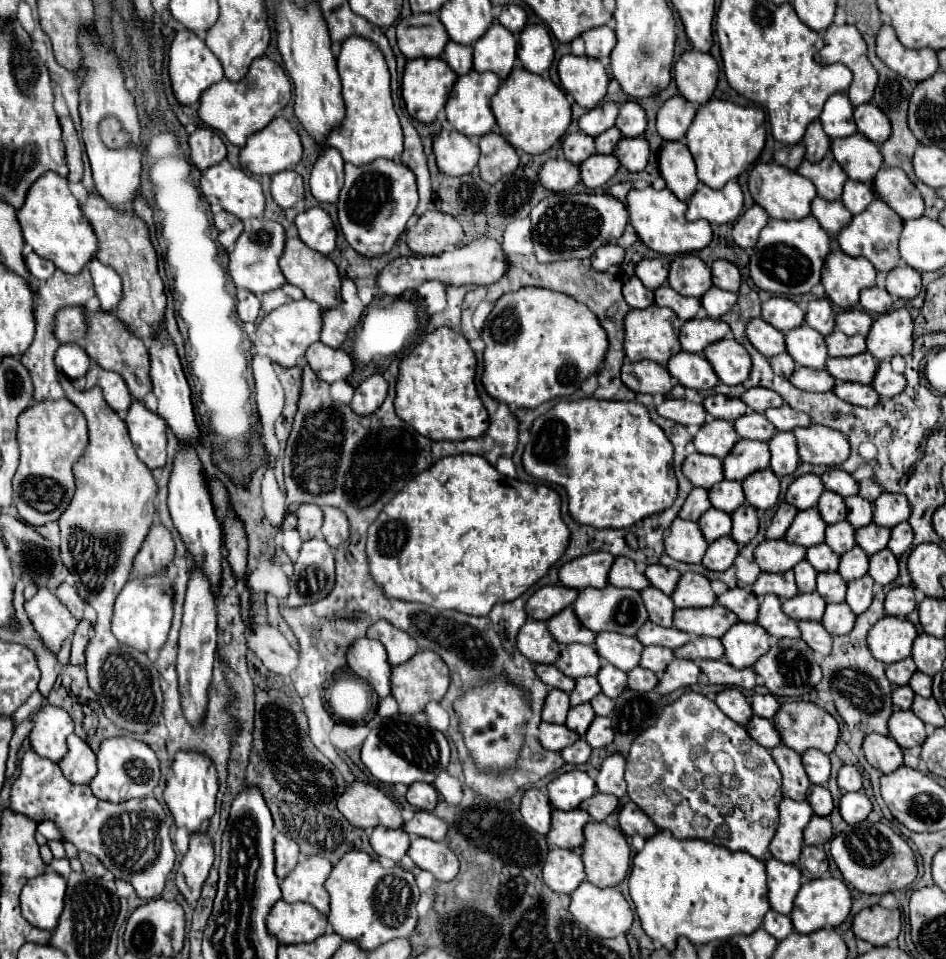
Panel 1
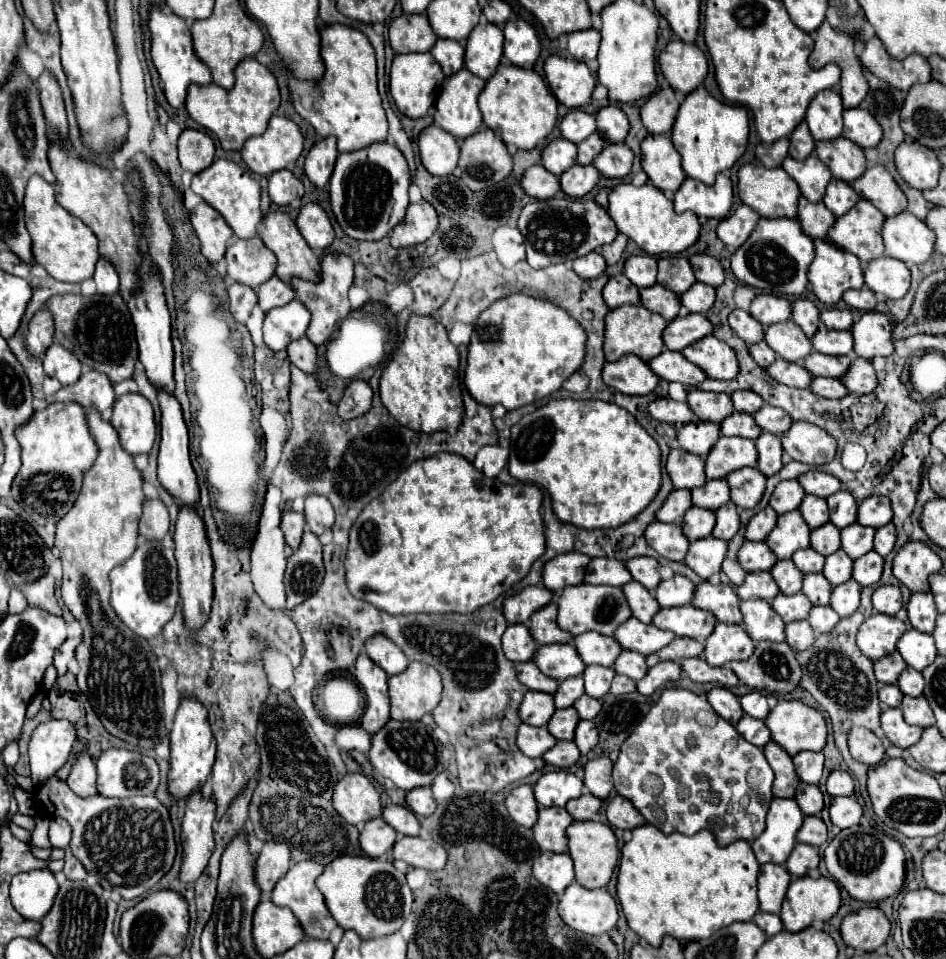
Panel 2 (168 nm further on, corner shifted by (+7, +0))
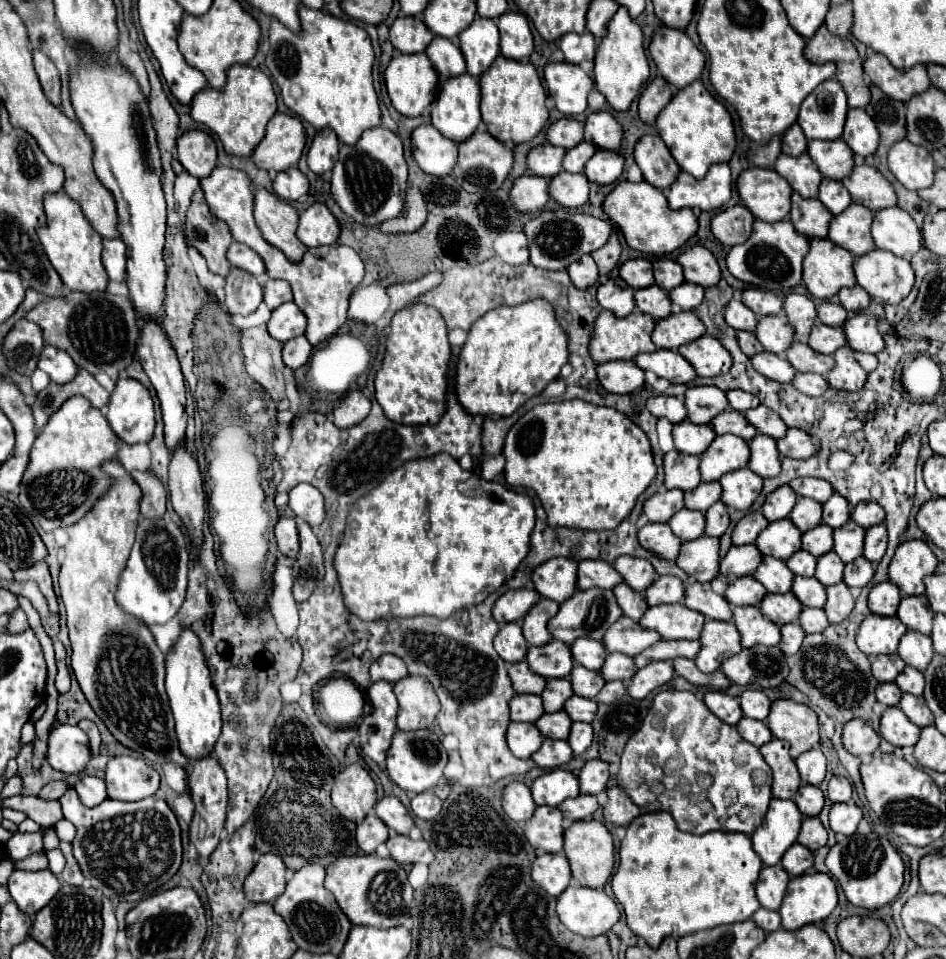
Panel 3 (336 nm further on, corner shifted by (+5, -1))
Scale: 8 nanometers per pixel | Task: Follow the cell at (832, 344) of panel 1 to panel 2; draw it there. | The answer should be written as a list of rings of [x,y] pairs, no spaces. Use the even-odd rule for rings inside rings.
[[[824,324],[812,336],[812,346],[816,352],[830,356],[844,356],[852,352],[852,332],[850,330],[830,330]]]

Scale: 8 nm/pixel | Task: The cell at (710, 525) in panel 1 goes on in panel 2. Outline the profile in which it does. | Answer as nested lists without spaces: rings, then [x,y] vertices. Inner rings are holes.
[[[692,506],[692,510],[688,510],[688,514],[684,514],[684,518],[682,518],[682,532],[692,542],[692,540],[710,536],[714,524],[716,524],[714,512]]]

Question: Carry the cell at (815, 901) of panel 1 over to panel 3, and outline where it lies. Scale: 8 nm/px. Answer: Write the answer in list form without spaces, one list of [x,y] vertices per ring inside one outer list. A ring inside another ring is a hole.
[[[814,873],[792,877],[780,907],[782,927],[794,931],[808,923],[824,921],[836,903],[836,883],[830,875]]]

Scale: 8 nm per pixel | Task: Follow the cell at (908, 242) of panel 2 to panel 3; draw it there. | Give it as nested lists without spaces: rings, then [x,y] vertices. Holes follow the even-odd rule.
[[[900,207],[874,213],[872,237],[878,249],[890,251],[898,257],[912,257],[922,249],[922,233],[914,219]]]

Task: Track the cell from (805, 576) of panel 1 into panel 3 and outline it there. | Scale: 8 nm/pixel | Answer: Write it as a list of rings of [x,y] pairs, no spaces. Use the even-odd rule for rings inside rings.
[[[764,557],[762,565],[754,571],[754,577],[770,591],[770,593],[788,593],[794,581],[794,573],[786,567],[784,561],[774,557]]]

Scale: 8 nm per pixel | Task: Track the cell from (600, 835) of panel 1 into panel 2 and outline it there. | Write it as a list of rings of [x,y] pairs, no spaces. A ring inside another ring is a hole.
[[[572,822],[566,830],[568,834],[568,848],[574,860],[576,882],[584,888],[604,888],[612,878],[612,872],[618,862],[618,842],[610,826],[602,822]]]

